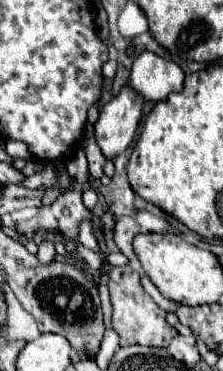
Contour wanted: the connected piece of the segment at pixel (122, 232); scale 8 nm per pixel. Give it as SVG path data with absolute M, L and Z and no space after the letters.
M121 216L117 218L117 226L113 230L115 234L115 244L117 248L129 258L129 260L135 260L135 252L133 252L133 238L139 234L139 224L129 218L129 216Z

